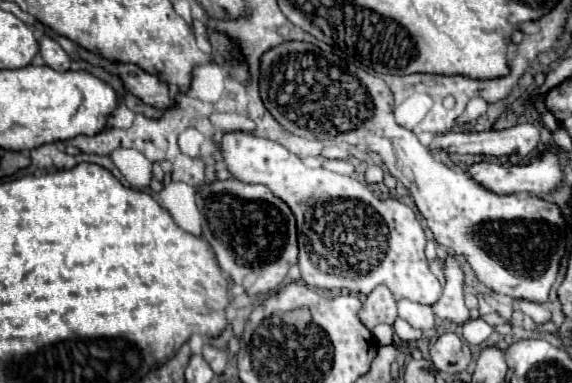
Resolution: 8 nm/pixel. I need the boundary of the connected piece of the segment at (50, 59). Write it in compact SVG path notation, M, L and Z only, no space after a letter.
M41 36L39 40L39 48L41 48L41 56L45 60L45 64L57 72L67 72L71 70L71 58L69 54L51 38L51 36Z

